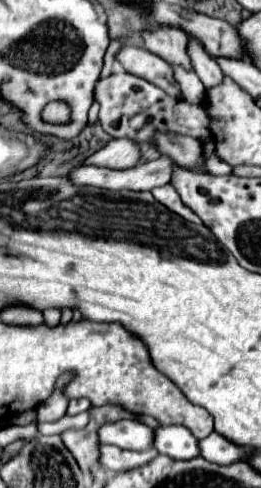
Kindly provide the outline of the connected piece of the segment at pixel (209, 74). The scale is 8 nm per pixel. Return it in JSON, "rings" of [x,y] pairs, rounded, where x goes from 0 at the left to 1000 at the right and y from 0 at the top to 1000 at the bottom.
{"rings":[[[728,82],[720,98],[728,98],[728,119],[743,131],[743,143],[751,143],[759,160],[774,164],[782,180],[835,176],[835,168],[851,168],[851,160],[858,160],[843,135],[805,119],[805,111],[782,102],[782,94],[766,94],[766,86]]]}

